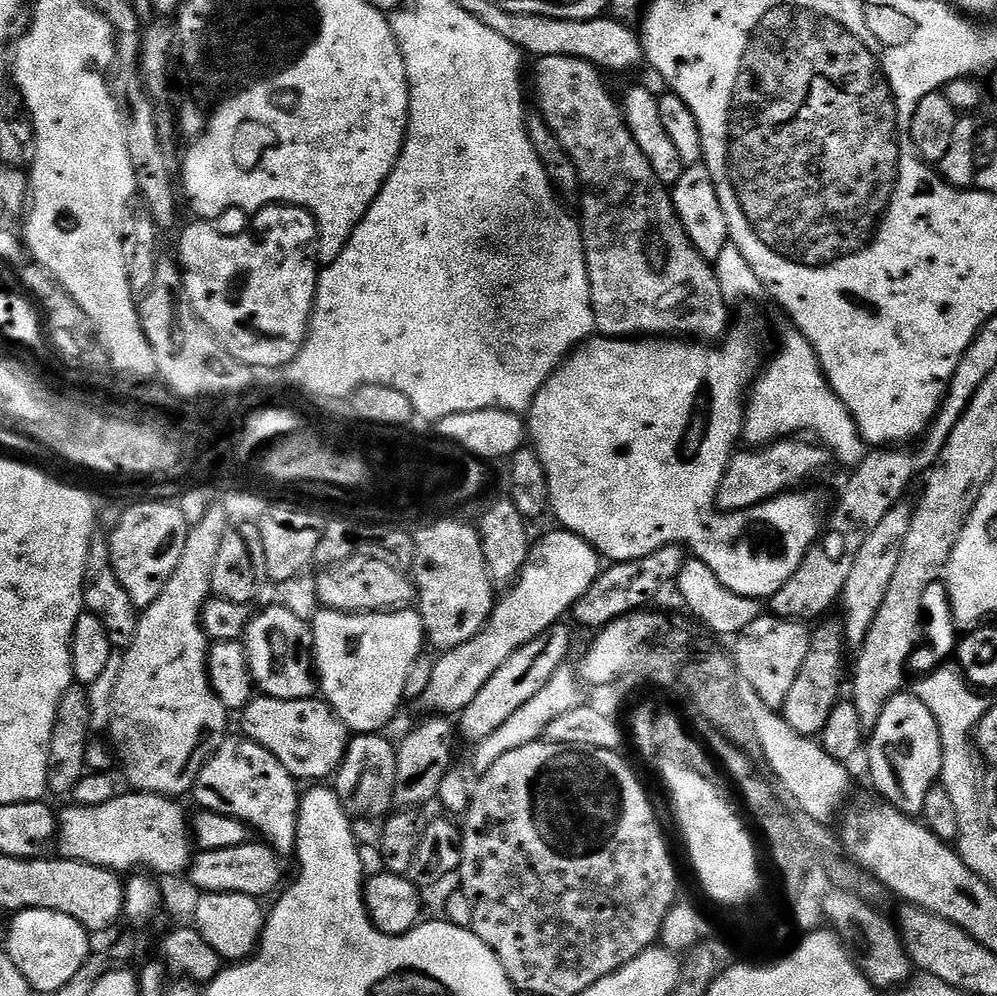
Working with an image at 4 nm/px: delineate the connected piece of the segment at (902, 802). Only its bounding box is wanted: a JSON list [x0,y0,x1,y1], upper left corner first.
[866,690,942,818]

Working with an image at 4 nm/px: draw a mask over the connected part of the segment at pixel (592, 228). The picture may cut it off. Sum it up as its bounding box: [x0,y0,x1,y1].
[536,58,730,342]

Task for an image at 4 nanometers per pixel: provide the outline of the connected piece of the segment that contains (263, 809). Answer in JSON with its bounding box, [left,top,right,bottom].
[195,734,302,858]

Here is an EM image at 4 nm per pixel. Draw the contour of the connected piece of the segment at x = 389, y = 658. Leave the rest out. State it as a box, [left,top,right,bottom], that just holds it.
[311,607,426,734]

